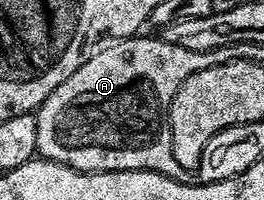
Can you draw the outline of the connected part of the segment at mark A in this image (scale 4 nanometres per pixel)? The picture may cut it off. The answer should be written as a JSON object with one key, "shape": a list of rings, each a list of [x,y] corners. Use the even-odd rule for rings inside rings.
{"shape":[[[136,34],[125,40],[116,40],[88,56],[82,66],[34,113],[37,122],[36,153],[44,160],[68,164],[78,172],[160,172],[174,180],[183,180],[184,170],[173,158],[170,140],[168,112],[171,99],[177,94],[179,84],[201,68],[217,66],[230,60],[241,60],[245,56],[244,45],[230,44],[217,50],[184,50],[173,46],[154,35]]]}

